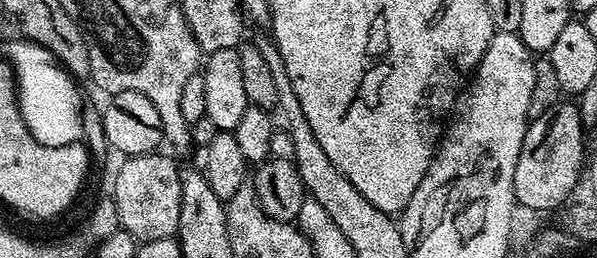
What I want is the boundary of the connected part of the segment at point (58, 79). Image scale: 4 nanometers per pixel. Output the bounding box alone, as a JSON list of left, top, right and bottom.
[16,61,84,145]

